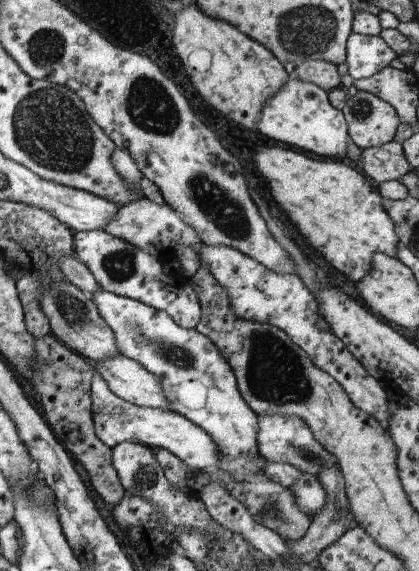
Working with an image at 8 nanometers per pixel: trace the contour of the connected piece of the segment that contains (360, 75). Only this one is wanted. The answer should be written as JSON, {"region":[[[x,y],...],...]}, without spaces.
{"region":[[[352,32],[346,42],[347,72],[357,84],[374,79],[379,71],[389,67],[391,60],[398,57],[379,35],[367,36]]]}

